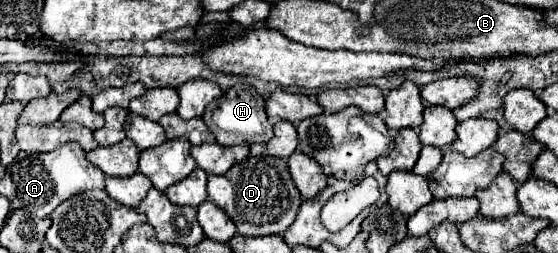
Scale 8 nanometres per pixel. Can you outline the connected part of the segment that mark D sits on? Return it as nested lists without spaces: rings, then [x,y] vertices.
[[[249,155],[237,163],[227,175],[209,175],[209,199],[221,207],[237,227],[237,233],[249,237],[257,235],[283,235],[295,219],[295,211],[301,205],[301,195],[293,187],[287,161],[273,157]]]

